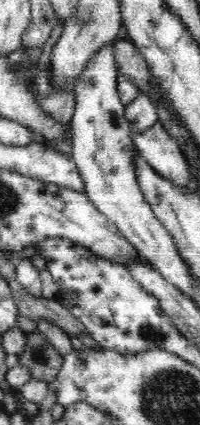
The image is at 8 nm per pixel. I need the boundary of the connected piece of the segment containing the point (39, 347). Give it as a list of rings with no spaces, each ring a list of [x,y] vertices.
[[[39,331],[24,332],[28,344],[22,354],[18,354],[18,364],[30,369],[32,379],[50,382],[58,376],[64,357],[58,354],[54,347]]]

